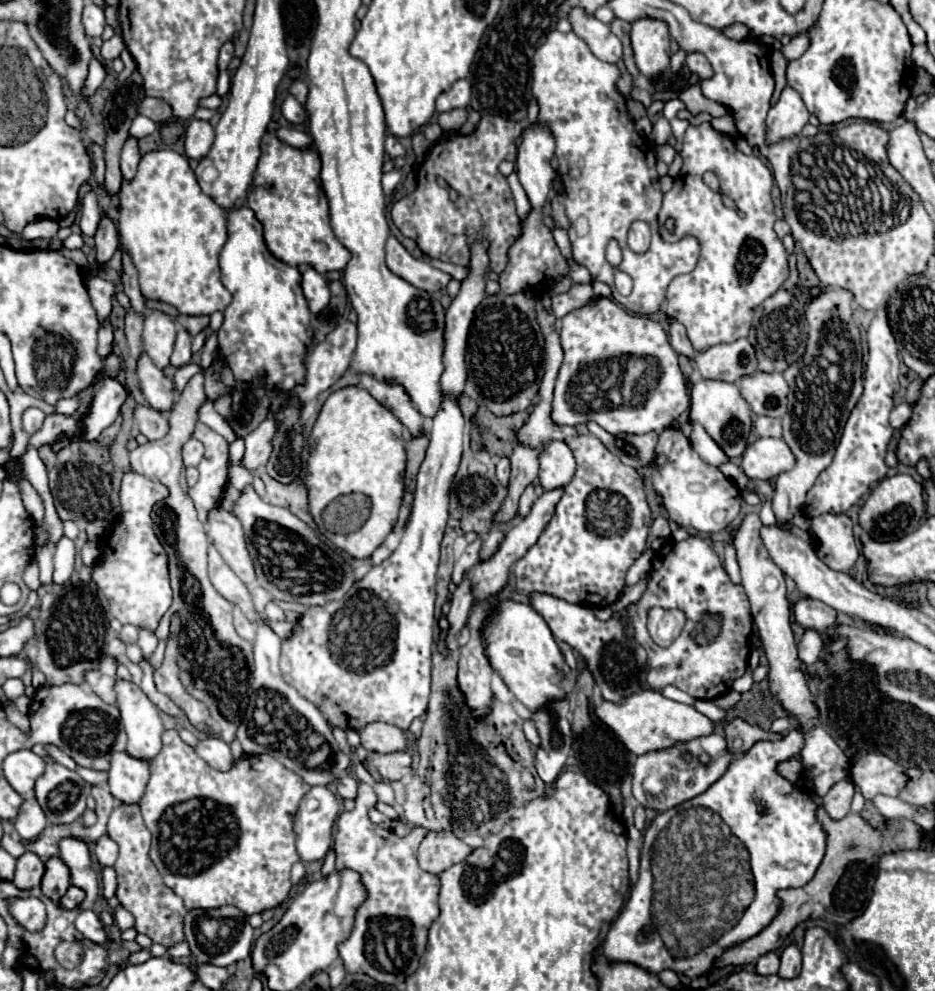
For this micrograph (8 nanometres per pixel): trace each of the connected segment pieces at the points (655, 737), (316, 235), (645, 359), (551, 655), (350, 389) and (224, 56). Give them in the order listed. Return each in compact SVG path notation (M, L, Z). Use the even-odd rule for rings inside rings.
M652 689L634 693L618 703L602 701L602 705L596 707L596 715L620 737L626 749L636 755L666 749L672 747L674 743L686 743L690 739L710 735L714 731L714 721L698 713L692 705L670 701L660 691L652 691Z
M268 131L262 139L262 155L258 161L258 169L250 187L250 195L248 195L248 207L254 211L256 219L262 223L264 227L264 241L268 251L294 267L300 265L310 265L314 267L318 273L328 273L328 271L342 271L350 259L350 251L346 251L346 247L334 237L332 229L330 229L330 217L328 217L328 199L322 191L322 183L320 183L320 159L318 153L314 149L296 149L290 145L284 145L284 141L280 141L276 137L276 131Z
M598 297L592 305L580 307L560 319L560 345L564 361L558 371L552 413L558 425L596 421L608 433L662 433L690 407L678 355L670 347L660 323L628 313L612 299ZM640 387L640 395L634 393Z
M516 601L498 603L496 613L492 613L484 627L484 641L492 667L500 673L506 687L520 703L528 707L530 713L546 707L550 699L566 699L574 691L576 677L570 667L566 667L550 627L532 607Z
M348 385L330 393L324 401L318 421L314 423L310 437L310 459L308 459L308 495L310 511L318 527L328 533L336 547L348 551L356 559L370 557L392 531L398 519L398 509L404 497L404 469L406 451L400 433L400 421L386 411L366 389Z
M228 41L228 43L224 43L222 45L222 49L220 49L220 57L218 57L218 67L222 69L222 71L226 71L226 67L228 67L228 63L230 63L230 59L234 57L234 45L232 45L232 41Z

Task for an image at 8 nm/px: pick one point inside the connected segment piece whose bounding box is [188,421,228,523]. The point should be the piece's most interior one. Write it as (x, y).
(206, 493)

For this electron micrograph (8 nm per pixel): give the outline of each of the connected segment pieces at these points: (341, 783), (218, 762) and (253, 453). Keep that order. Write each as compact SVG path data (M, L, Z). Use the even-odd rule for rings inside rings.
M344 775L338 779L336 783L338 787L338 795L344 799L356 799L356 779L352 779L350 775Z
M206 737L202 741L198 741L196 745L196 753L216 771L230 771L230 767L234 765L234 757L232 751L228 747L228 743L224 743L220 737Z
M268 415L254 433L244 437L246 449L244 449L244 457L242 457L242 467L246 467L248 471L256 471L268 461L270 449L272 449L270 439L272 439L274 431L276 431L276 421L272 419L272 415Z

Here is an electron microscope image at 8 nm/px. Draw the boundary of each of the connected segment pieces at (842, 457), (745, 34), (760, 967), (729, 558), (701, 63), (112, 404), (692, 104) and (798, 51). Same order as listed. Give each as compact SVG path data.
M882 309L874 317L868 329L868 363L864 371L862 397L858 399L854 411L846 421L832 465L818 475L814 487L808 491L806 515L818 517L822 513L846 513L854 503L860 501L864 493L870 491L870 483L876 483L886 477L888 465L884 457L886 457L888 443L894 435L894 427L888 423L888 415L894 407L892 397L900 387L898 369L900 369L900 357L896 351L896 341L886 319L886 309Z
M735 23L730 27L724 28L722 33L731 39L741 41L749 37L750 31L744 24Z
M766 953L766 955L762 955L762 957L756 961L756 973L758 973L758 975L778 973L778 965L780 965L780 959L776 959L774 953Z
M732 541L726 545L726 557L724 557L724 569L726 573L730 575L730 579L740 585L740 567L738 567L738 561L736 561L736 551L732 547Z
M688 53L686 55L686 65L690 67L690 71L694 71L700 79L710 79L714 75L710 63L706 61L706 57L702 53Z
M104 379L98 383L92 395L90 411L86 411L86 419L82 419L82 439L70 439L72 441L96 441L100 433L110 427L116 417L120 415L120 407L126 399L126 389L116 379Z
M692 85L684 89L679 98L684 101L685 108L690 113L710 113L712 117L720 117L720 113L726 113L726 109L720 103L704 97L700 85Z
M800 33L800 35L792 37L792 41L786 47L782 47L782 53L786 59L798 59L808 49L808 45L810 45L808 37L804 33Z

